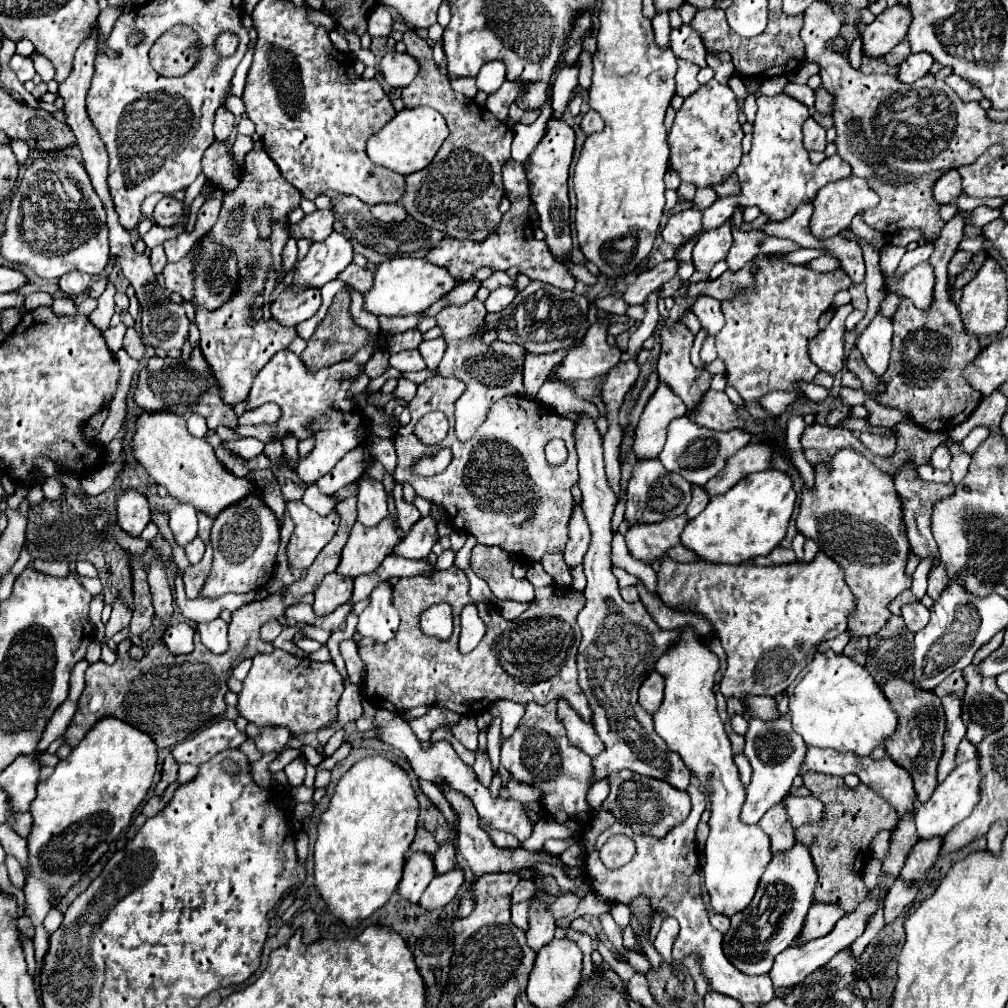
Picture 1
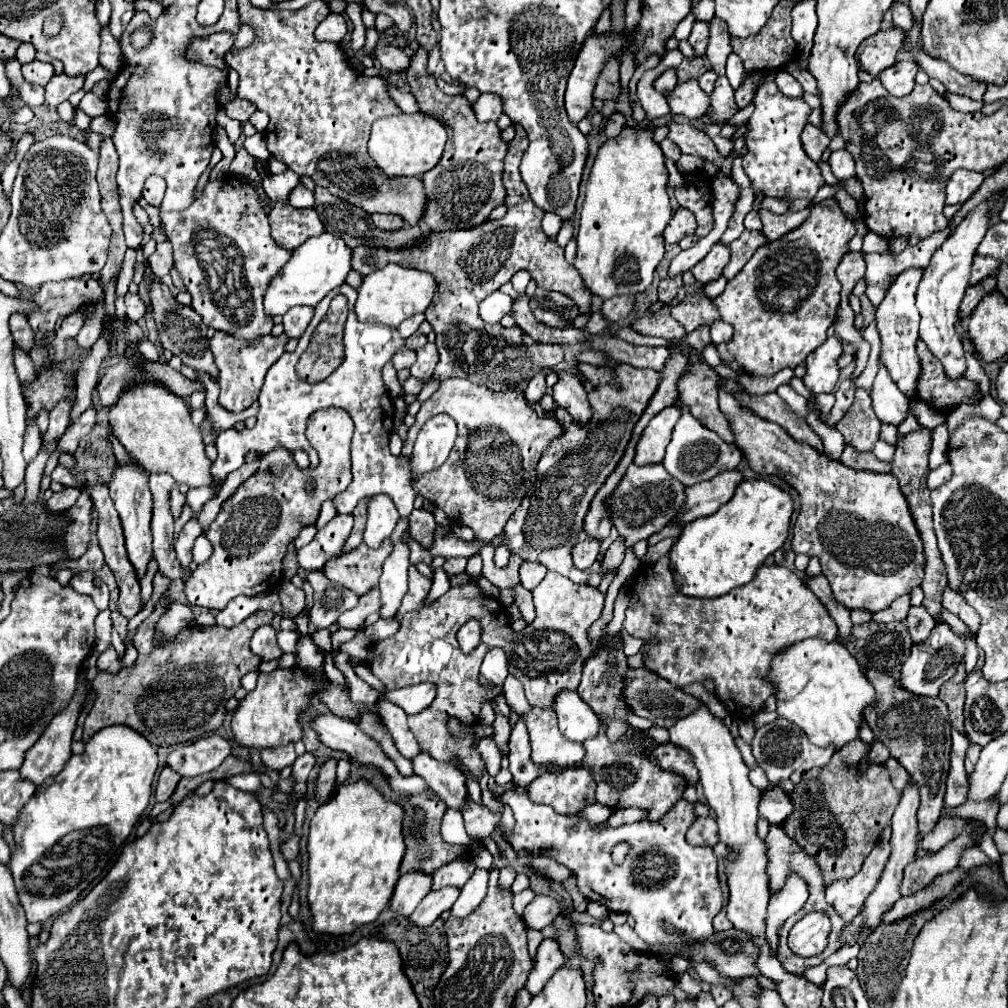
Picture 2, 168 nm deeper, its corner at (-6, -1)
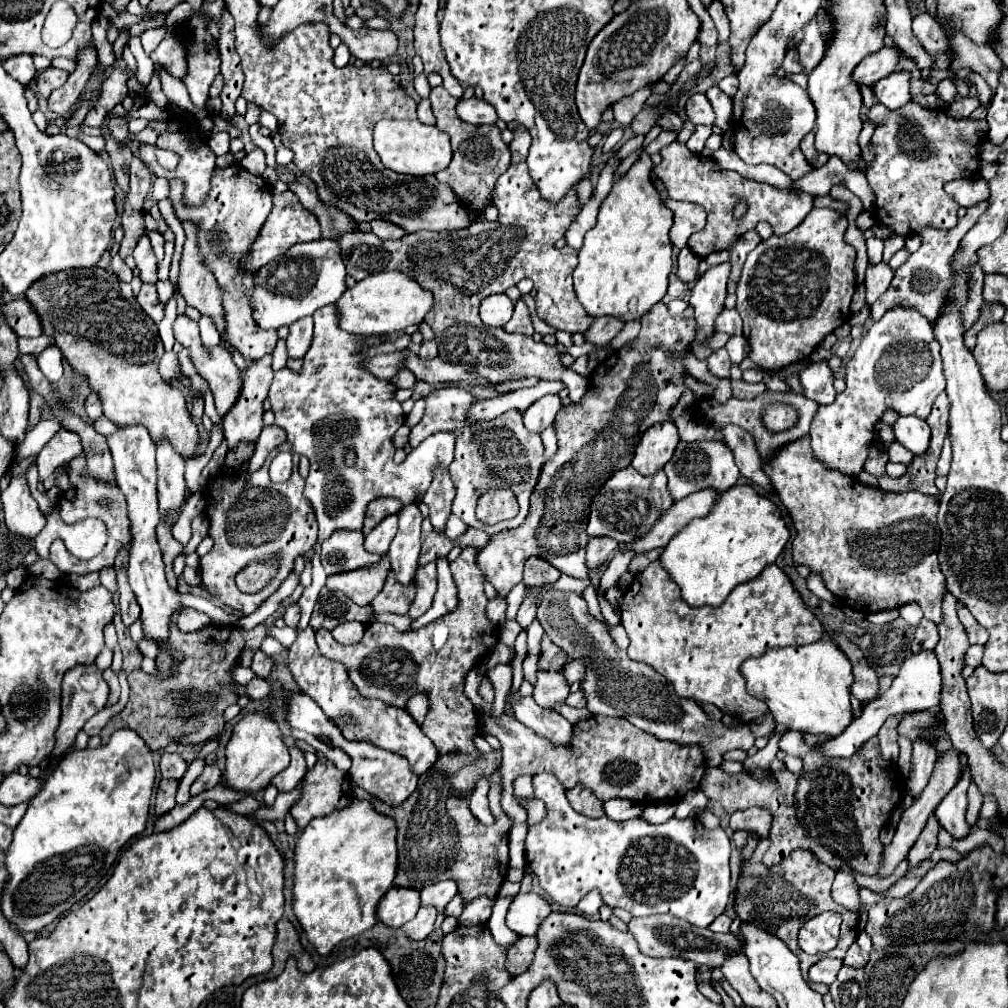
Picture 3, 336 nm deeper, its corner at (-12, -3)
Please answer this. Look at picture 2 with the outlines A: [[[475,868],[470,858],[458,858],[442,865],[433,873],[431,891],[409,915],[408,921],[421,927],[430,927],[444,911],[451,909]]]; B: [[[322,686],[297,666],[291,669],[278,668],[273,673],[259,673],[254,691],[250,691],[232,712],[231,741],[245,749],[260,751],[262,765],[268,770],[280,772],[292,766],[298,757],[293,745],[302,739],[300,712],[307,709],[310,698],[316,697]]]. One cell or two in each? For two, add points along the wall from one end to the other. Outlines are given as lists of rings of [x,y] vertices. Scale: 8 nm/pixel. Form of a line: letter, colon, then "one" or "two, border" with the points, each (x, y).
A: two, border (459, 889), (456, 886), (444, 886), (431, 890)
B: two, border (293, 743), (289, 742), (275, 747), (263, 748), (260, 752)

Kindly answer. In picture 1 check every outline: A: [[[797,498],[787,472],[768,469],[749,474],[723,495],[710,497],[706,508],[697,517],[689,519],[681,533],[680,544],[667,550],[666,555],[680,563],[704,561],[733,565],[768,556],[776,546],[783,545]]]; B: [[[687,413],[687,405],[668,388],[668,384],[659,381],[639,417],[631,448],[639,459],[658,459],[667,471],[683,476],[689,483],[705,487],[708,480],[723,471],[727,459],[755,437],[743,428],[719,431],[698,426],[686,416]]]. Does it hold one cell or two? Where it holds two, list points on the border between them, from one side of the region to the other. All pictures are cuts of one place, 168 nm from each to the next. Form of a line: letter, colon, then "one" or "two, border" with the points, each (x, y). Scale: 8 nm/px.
A: two, border (680, 542), (682, 545), (692, 549), (702, 560)
B: two, border (685, 415), (676, 417), (667, 426), (666, 437), (663, 447), (658, 453), (658, 458)

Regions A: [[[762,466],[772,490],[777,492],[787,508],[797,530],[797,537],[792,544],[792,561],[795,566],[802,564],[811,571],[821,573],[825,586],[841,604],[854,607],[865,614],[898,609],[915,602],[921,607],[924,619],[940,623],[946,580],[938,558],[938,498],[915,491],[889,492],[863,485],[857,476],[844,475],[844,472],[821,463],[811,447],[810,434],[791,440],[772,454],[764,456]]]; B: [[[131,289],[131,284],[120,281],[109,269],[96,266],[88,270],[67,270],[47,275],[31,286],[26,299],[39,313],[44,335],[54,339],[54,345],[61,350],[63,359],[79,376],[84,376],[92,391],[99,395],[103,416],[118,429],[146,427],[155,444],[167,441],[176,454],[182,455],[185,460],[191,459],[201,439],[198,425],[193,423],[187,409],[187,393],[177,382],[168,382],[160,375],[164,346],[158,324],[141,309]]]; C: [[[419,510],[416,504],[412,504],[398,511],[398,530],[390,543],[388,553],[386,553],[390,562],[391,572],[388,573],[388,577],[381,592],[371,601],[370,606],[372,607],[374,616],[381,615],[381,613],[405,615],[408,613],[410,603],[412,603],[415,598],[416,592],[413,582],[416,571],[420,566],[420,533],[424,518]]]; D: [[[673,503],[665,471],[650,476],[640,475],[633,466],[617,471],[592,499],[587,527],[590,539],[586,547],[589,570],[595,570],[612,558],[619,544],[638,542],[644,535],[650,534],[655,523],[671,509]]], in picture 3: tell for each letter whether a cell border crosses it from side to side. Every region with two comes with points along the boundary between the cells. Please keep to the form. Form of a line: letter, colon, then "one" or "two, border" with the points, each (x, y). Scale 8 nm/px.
A: one
B: one
C: two, border (391, 571), (394, 578), (401, 585), (412, 583)
D: two, border (590, 536), (611, 536), (620, 543)

